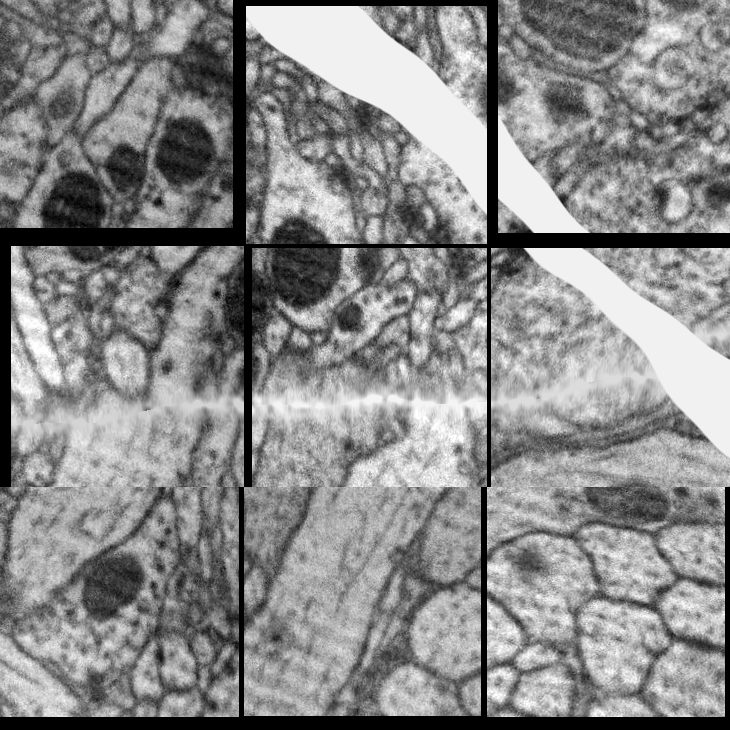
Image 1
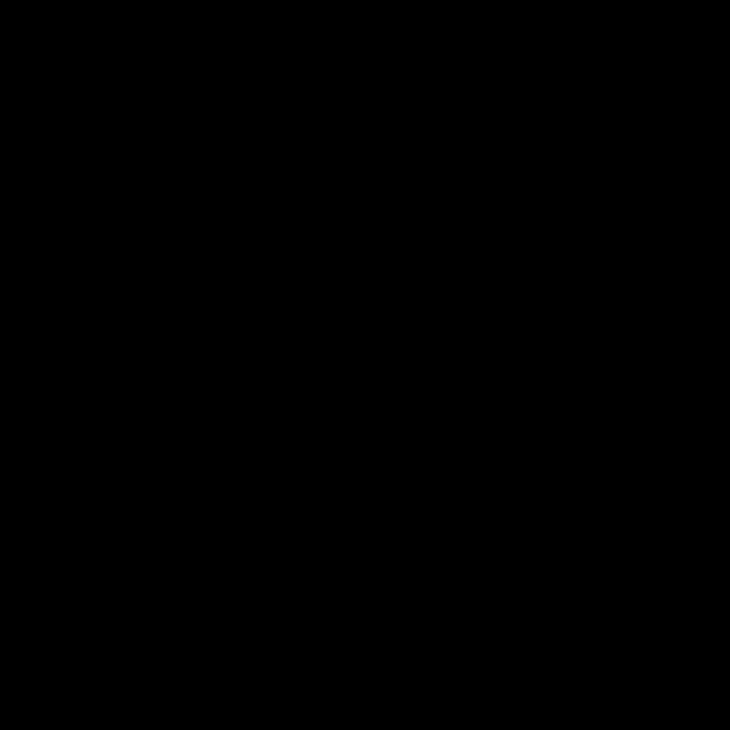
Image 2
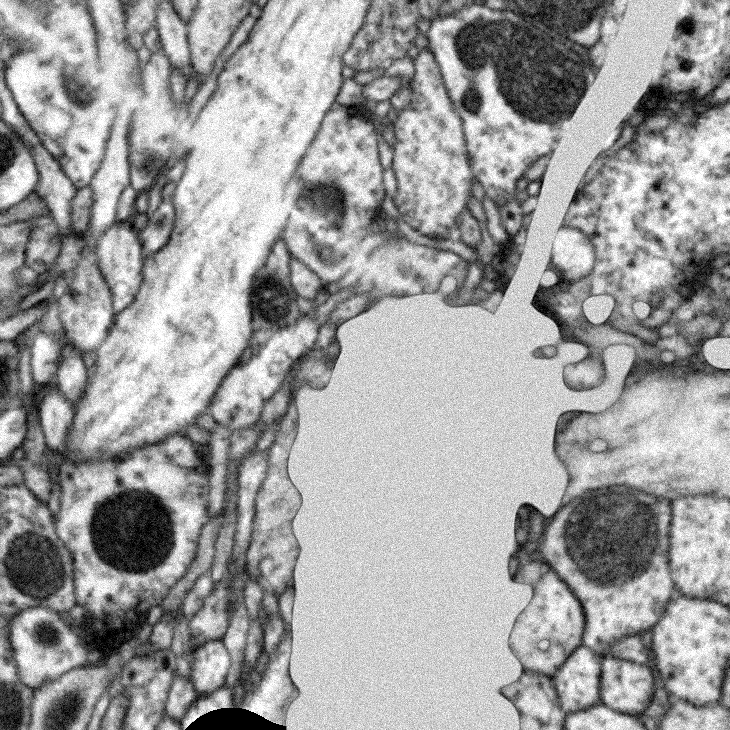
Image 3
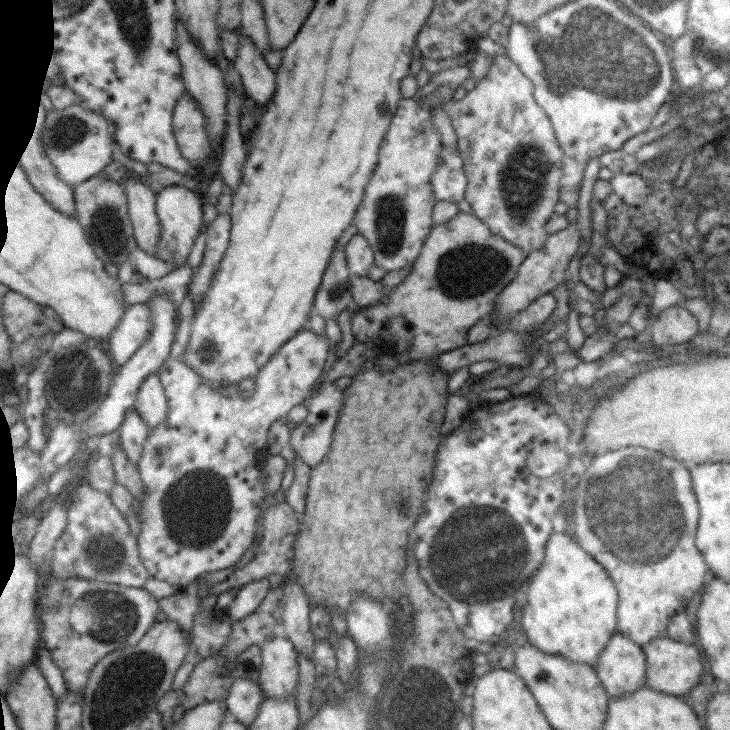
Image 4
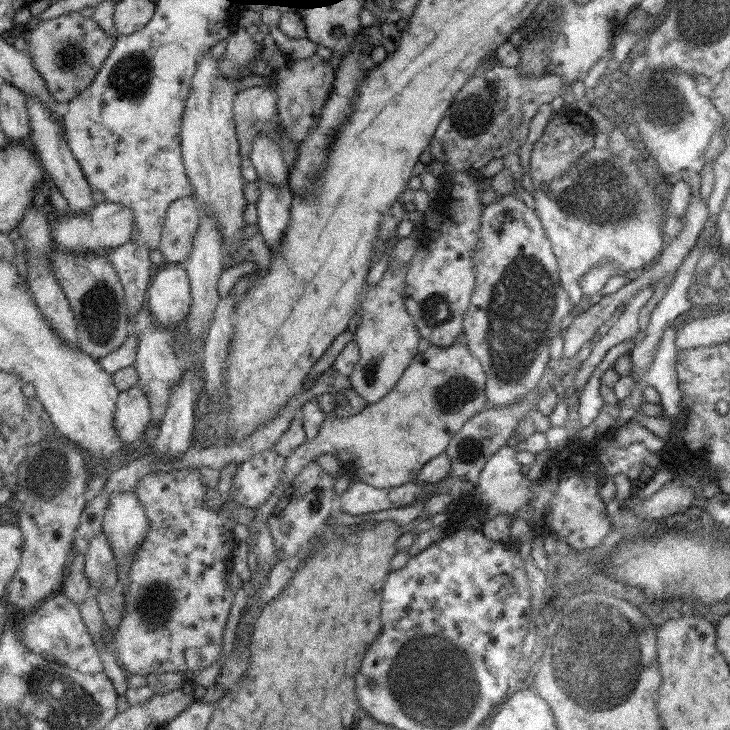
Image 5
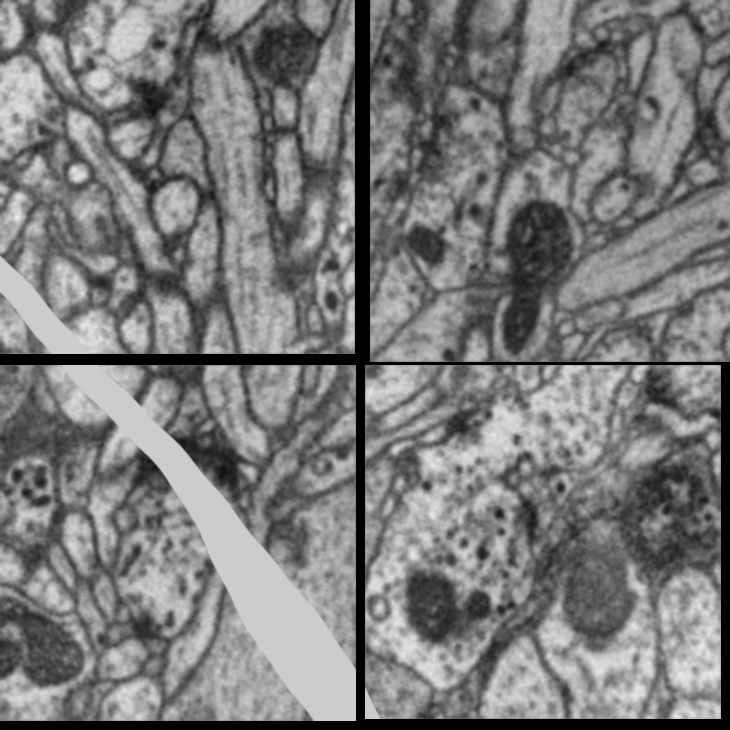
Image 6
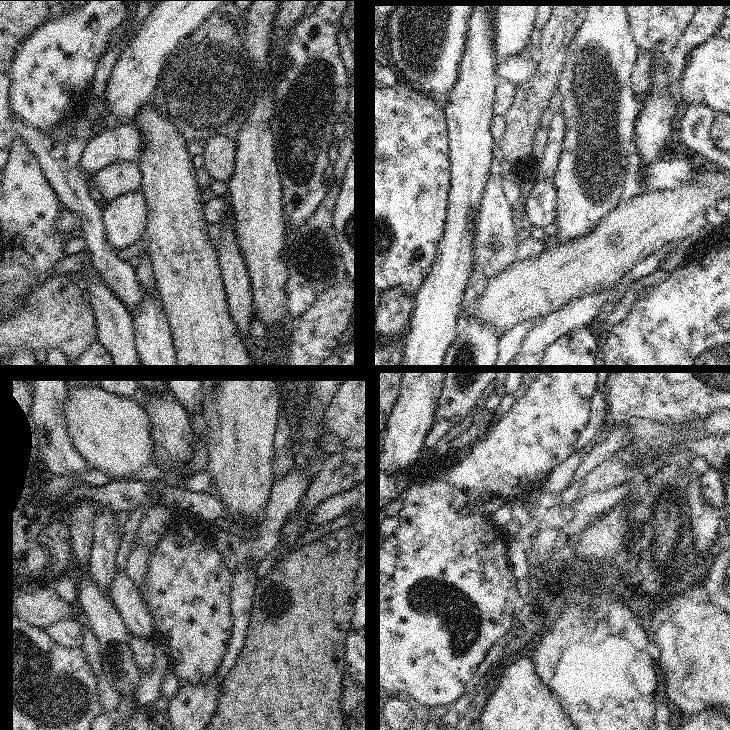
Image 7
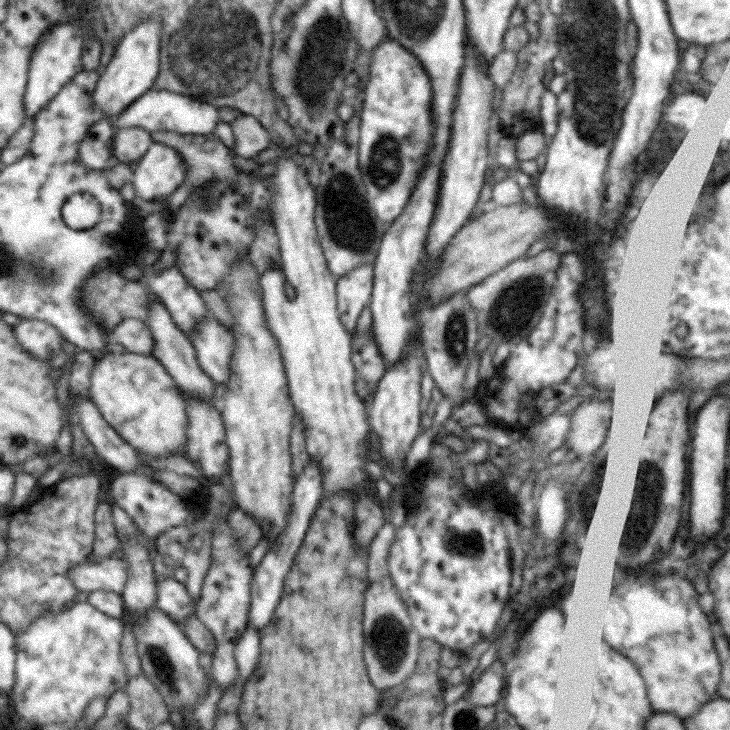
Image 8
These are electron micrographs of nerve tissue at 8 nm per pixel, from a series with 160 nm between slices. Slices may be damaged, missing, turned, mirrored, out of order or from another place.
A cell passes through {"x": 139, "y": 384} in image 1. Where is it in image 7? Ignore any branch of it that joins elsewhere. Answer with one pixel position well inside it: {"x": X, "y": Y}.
{"x": 125, "y": 218}

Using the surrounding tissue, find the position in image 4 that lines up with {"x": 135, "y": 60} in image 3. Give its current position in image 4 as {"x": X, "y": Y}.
{"x": 199, "y": 46}

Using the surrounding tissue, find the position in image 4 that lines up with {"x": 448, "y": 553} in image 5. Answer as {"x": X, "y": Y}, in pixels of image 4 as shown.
{"x": 482, "y": 427}

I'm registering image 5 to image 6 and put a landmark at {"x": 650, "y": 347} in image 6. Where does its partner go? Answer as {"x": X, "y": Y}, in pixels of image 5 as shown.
{"x": 630, "y": 418}

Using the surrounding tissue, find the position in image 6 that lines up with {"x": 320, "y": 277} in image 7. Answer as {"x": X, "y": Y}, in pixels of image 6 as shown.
{"x": 387, "y": 273}

